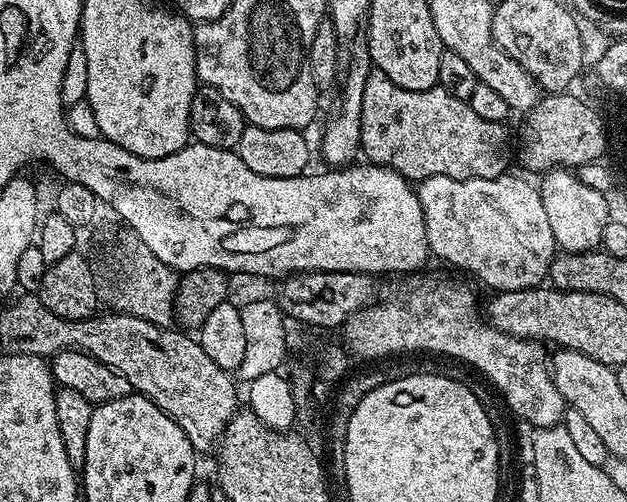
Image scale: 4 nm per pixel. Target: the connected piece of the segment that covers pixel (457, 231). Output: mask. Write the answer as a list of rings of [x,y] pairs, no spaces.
[[[508,172],[499,178],[429,176],[417,186],[421,212],[425,212],[428,251],[459,270],[468,270],[473,277],[492,286],[495,292],[534,290],[546,283],[551,273],[551,262],[557,253],[538,189],[523,178],[514,178],[513,174]]]

